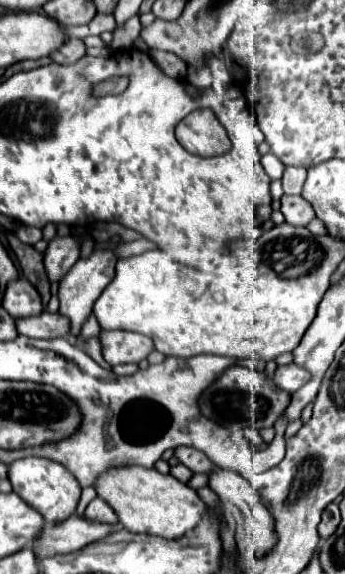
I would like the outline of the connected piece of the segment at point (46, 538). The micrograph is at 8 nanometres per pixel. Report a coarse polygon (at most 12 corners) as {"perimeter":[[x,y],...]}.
{"perimeter":[[69,516],[33,544],[37,558],[69,554],[121,530]]}

